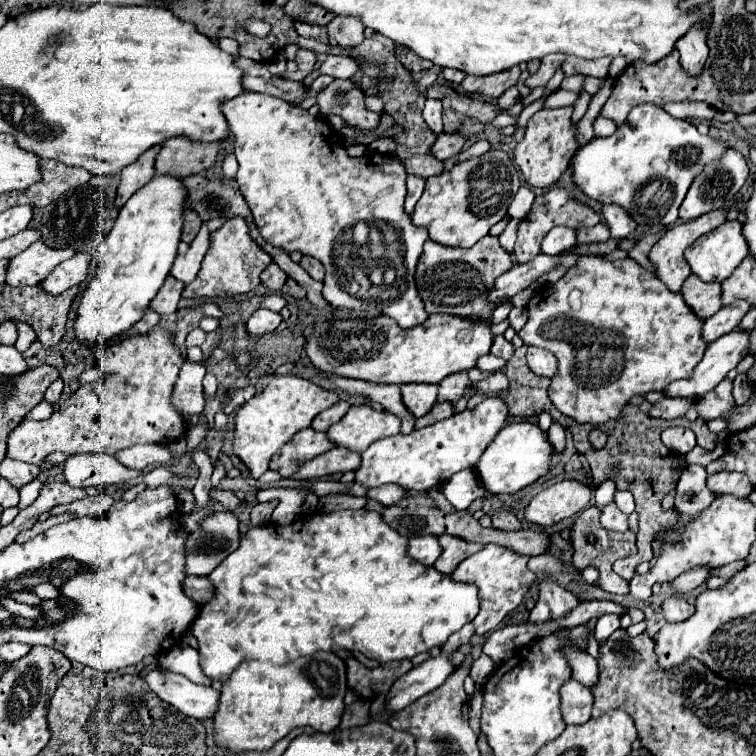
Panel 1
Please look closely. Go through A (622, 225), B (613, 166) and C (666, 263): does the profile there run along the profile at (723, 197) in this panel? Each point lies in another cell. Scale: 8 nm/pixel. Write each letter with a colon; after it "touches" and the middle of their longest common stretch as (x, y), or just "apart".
A: apart
B: touches (694, 178)
C: touches (702, 215)

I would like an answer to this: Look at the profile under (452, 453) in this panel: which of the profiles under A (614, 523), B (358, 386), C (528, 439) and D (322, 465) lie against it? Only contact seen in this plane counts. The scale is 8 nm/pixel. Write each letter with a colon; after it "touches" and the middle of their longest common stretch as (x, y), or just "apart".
A: apart
B: touches (407, 433)
C: touches (490, 442)
D: touches (359, 462)

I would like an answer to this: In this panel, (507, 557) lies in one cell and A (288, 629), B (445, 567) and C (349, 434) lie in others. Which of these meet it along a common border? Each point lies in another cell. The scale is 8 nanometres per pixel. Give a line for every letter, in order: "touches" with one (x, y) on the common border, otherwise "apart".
A: touches (477, 593)
B: touches (465, 559)
C: apart

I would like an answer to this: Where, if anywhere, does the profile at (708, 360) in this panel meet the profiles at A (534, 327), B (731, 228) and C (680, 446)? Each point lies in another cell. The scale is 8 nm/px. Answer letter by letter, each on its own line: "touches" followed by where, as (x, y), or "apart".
A: touches (690, 372)
B: apart
C: apart

